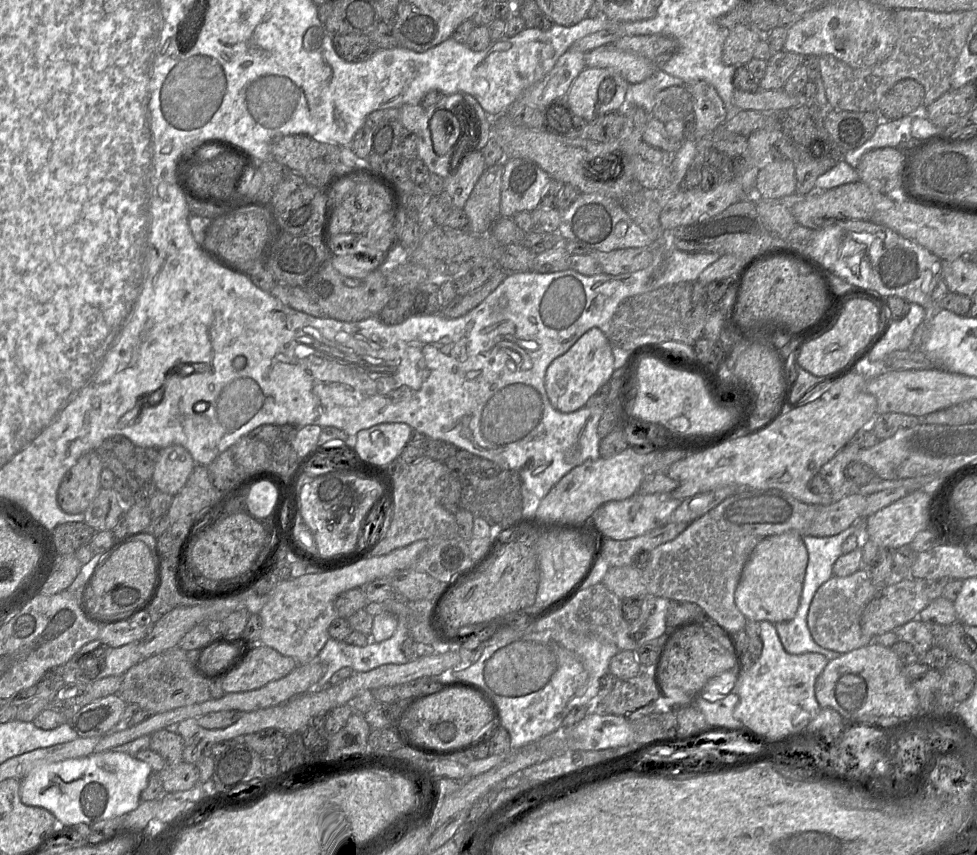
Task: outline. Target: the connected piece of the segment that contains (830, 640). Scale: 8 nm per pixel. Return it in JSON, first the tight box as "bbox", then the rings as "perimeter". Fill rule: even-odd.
{"bbox":[807,570,878,654],"perimeter":[[[858,570],[846,577],[832,576],[818,588],[809,607],[807,625],[814,641],[819,646],[840,654],[871,643],[875,637],[863,634],[860,618],[877,592],[878,588],[873,584],[867,571]]]}

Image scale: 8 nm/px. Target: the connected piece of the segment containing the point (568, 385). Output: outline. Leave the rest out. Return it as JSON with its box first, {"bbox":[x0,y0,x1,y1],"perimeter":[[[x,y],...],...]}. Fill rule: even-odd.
{"bbox":[545,328,615,413],"perimeter":[[[598,328],[584,333],[570,349],[555,358],[545,374],[545,389],[551,405],[562,413],[571,413],[585,406],[588,399],[605,383],[615,371],[615,358],[608,337]]]}

